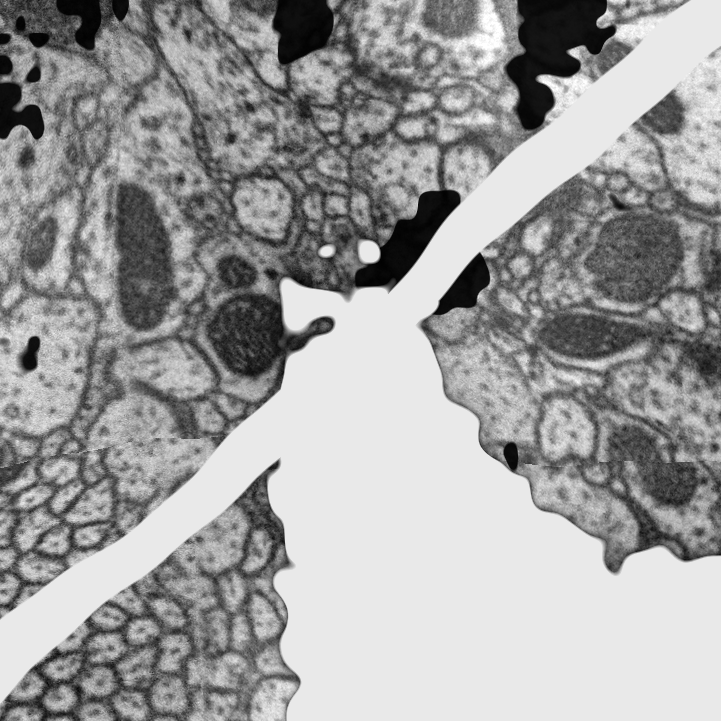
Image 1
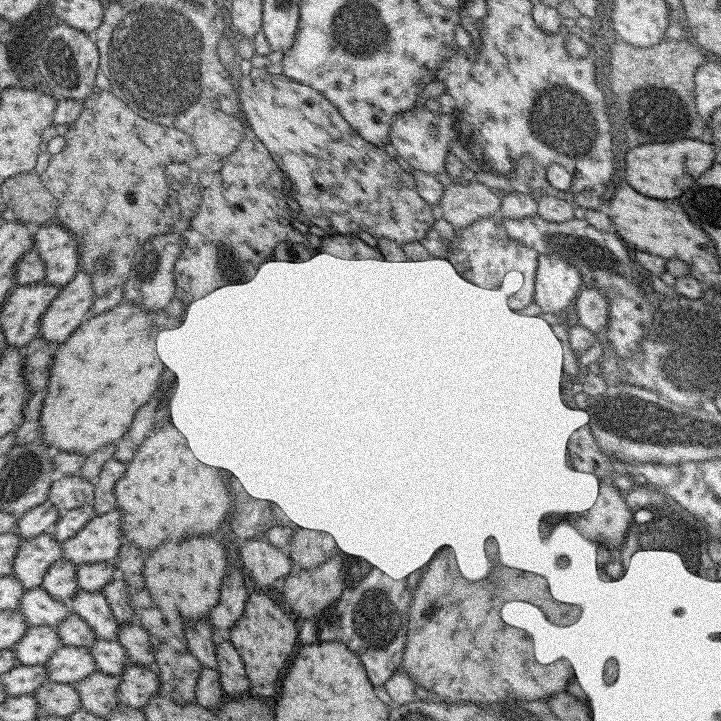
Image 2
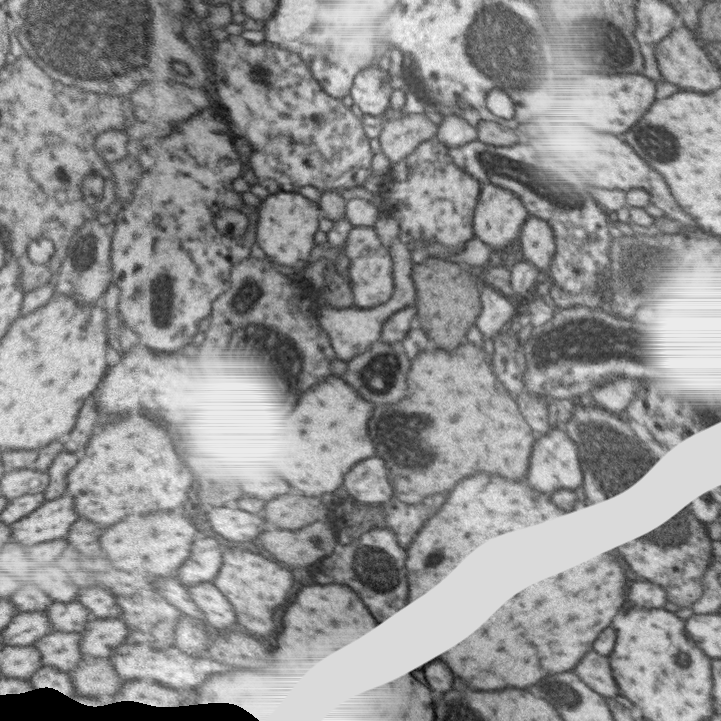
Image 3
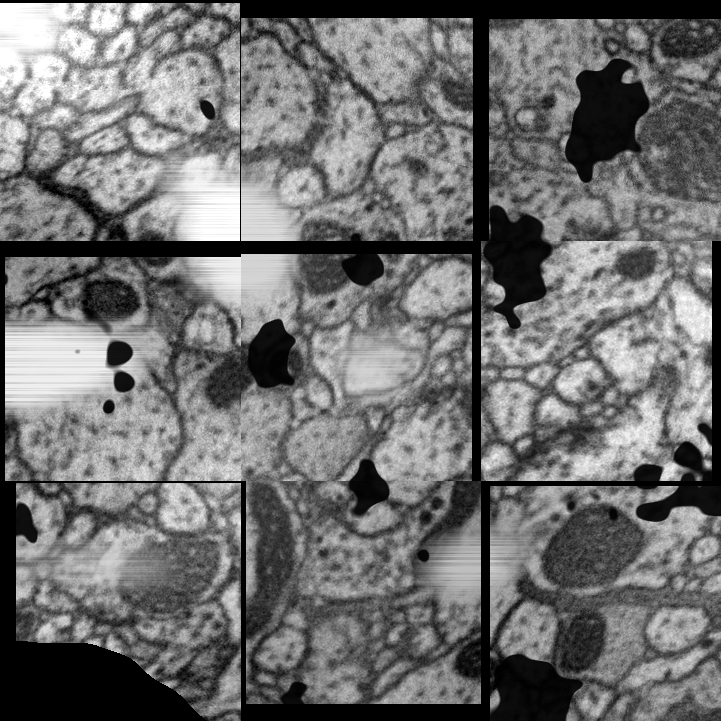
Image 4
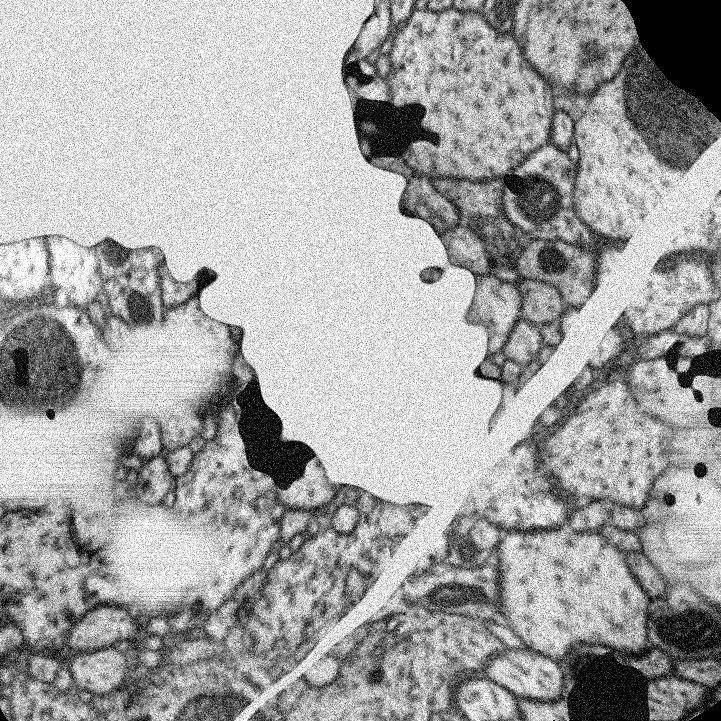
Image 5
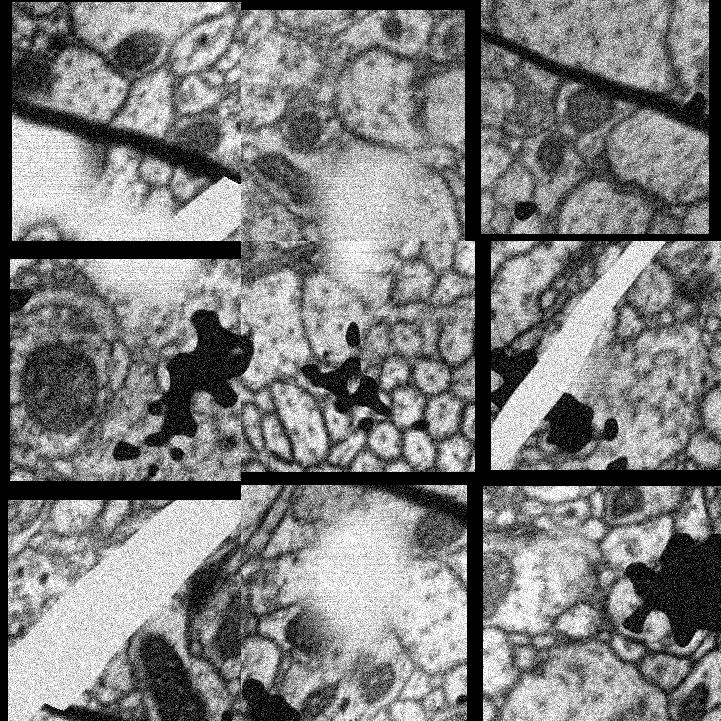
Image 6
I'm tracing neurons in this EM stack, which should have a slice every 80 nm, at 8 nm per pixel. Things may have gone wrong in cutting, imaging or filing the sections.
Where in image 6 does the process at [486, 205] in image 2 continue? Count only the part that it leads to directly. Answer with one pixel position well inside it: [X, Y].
[654, 289]

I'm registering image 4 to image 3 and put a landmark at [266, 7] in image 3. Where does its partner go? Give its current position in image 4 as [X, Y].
[707, 281]

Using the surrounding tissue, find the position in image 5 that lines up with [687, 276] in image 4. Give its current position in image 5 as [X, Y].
[124, 614]

